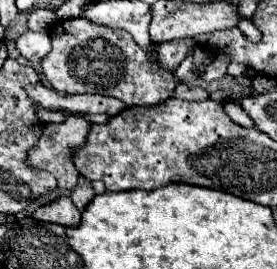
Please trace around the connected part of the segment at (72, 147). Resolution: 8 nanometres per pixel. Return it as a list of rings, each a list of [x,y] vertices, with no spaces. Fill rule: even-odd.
[[[66,116],[66,120],[60,124],[46,124],[46,128],[40,136],[40,142],[34,146],[34,150],[30,150],[30,164],[50,172],[58,180],[60,188],[72,190],[78,180],[78,170],[74,166],[74,154],[80,146],[86,144],[90,126],[92,126],[92,122],[86,120],[84,116]]]

